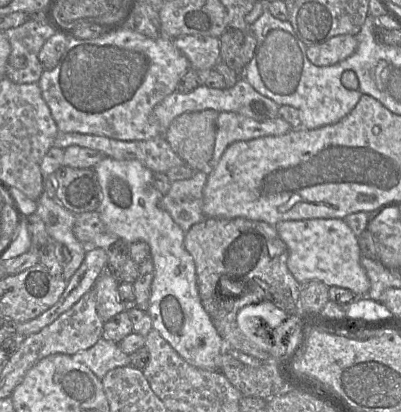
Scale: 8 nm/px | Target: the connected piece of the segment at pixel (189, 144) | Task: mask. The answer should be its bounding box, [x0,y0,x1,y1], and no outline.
[163,109,218,174]

